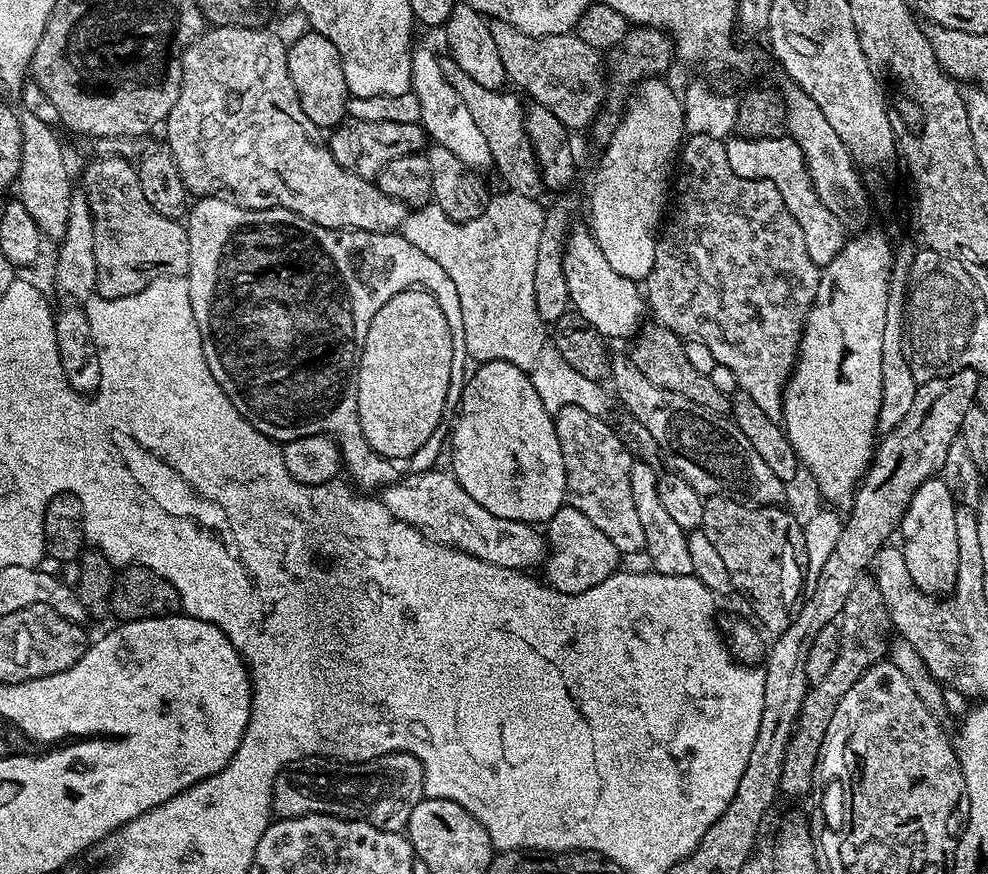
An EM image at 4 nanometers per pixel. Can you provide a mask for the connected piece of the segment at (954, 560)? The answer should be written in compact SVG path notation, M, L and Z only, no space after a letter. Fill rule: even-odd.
M940 478L927 480L918 486L898 529L898 536L904 539L902 551L913 584L933 598L940 598L943 592L951 593L956 587L956 575L960 569L957 507L957 497Z

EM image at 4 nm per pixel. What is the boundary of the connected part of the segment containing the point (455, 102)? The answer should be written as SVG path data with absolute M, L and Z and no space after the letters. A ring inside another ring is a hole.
M417 47L412 53L412 86L410 91L418 98L420 107L420 124L425 133L435 143L441 144L450 154L458 154L467 168L485 170L493 167L490 145L482 135L481 128L474 123L474 117L466 102L458 95L458 90L446 82L442 74L440 56L432 53L428 48Z

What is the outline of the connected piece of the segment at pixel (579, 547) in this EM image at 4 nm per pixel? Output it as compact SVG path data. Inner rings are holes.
M571 506L560 508L552 519L547 521L547 528L546 539L550 545L550 555L546 561L546 580L551 587L560 592L571 596L582 594L610 578L612 573L621 567L622 555L618 547L614 546L614 543L610 542L580 510Z

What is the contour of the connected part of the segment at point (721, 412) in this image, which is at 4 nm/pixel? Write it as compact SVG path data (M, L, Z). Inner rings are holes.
M648 322L641 327L638 335L631 341L632 352L630 359L654 386L662 390L670 390L670 394L682 394L682 398L690 398L690 402L695 402L697 406L702 406L702 410L710 410L719 416L728 416L732 411L732 400L706 374L698 371L688 359L684 349L684 340L671 332L666 326L655 322Z

